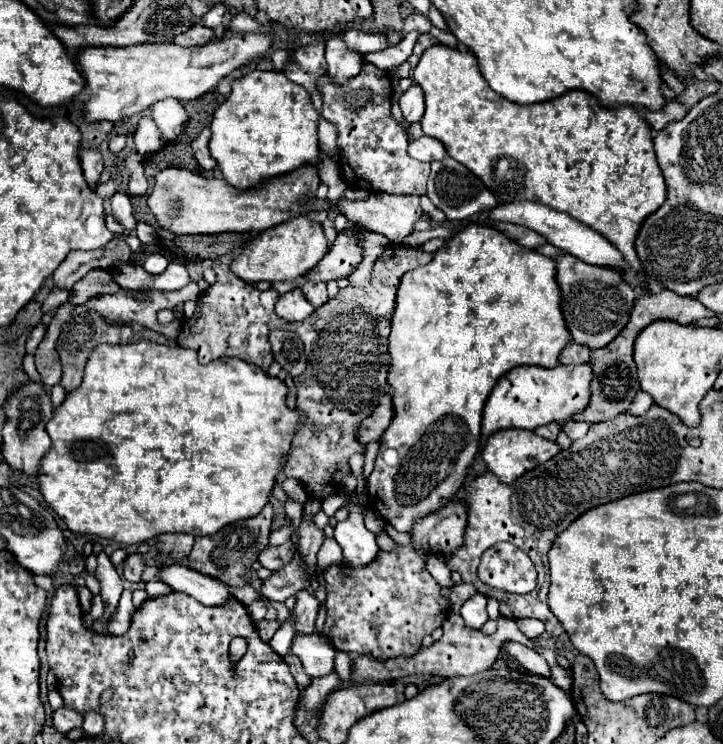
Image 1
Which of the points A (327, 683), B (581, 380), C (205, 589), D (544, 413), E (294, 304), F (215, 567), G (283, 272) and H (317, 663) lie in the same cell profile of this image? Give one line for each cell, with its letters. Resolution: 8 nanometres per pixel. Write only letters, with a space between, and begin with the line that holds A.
A
B D
C
E
F
G
H

